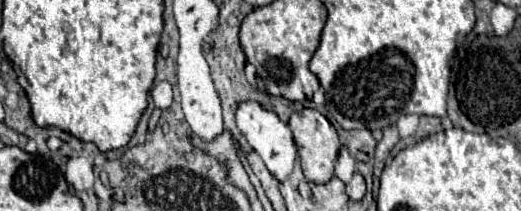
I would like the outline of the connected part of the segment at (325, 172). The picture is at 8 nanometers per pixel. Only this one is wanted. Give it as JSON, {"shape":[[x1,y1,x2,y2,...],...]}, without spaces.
{"shape":[[304,108,302,112,294,112,288,124,294,134,294,142,298,148,298,156,300,156,300,164,302,164,302,172,306,180,316,182,316,184,328,182,334,176,334,160,340,148,340,138,338,138,336,128,328,124,328,120,314,108]]}

